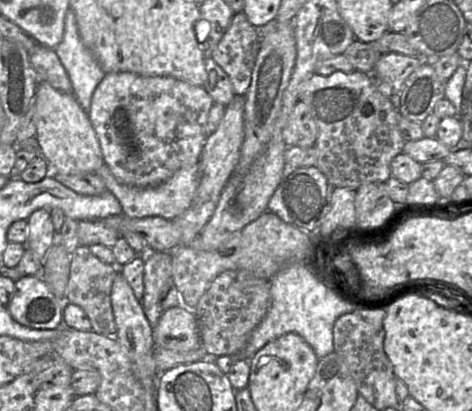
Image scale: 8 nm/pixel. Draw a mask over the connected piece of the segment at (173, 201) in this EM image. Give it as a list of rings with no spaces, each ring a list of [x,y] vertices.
[[[105,163],[95,173],[104,181],[106,190],[118,199],[122,207],[122,213],[130,218],[161,217],[166,220],[175,219],[190,207],[200,179],[199,163],[177,171],[167,181],[156,187],[147,188],[119,183]]]

